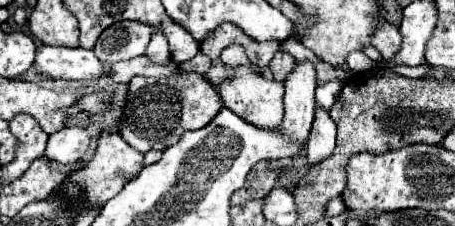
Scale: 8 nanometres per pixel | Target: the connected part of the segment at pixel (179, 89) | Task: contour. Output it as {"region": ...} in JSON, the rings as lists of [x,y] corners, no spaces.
{"region":[[[183,73],[171,79],[135,77],[129,81],[127,105],[121,117],[121,137],[137,151],[171,147],[183,133],[203,129],[223,109],[223,99],[203,75]]]}

